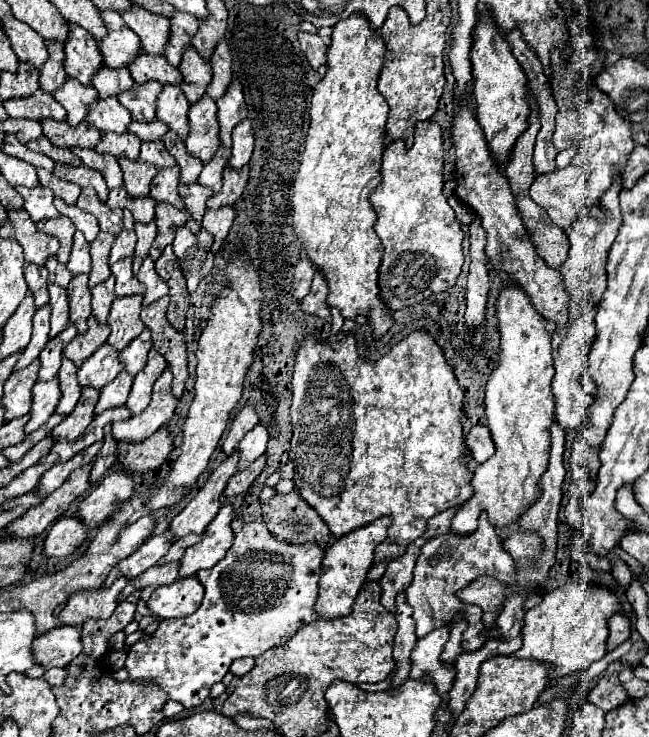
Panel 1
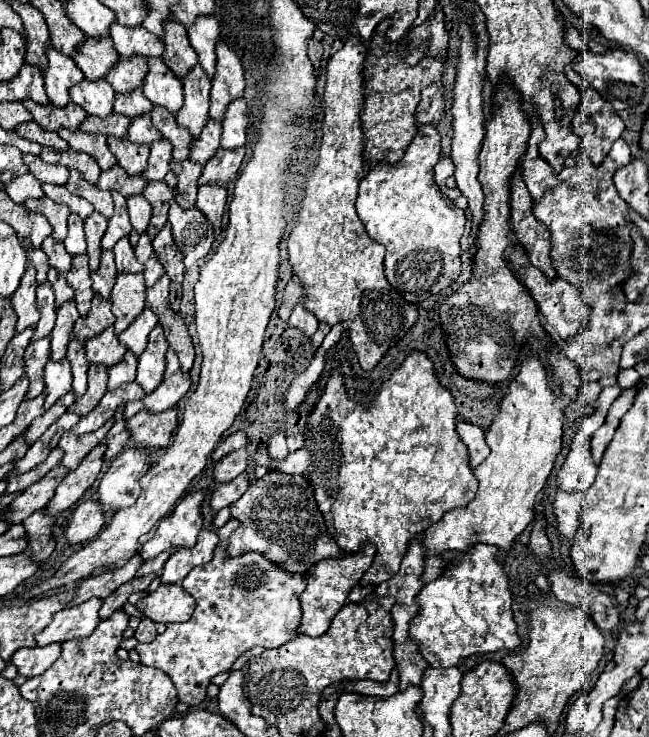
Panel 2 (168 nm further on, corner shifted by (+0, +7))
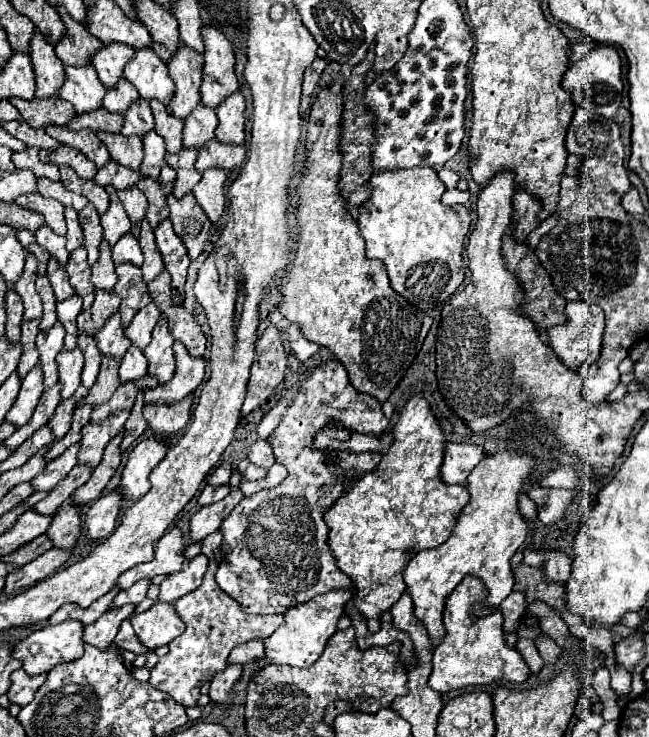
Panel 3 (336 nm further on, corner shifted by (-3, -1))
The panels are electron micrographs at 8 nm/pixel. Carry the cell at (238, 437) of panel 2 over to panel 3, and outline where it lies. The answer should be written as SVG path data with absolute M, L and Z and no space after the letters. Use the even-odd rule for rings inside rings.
M220 463L220 465L208 475L208 483L210 483L210 485L228 483L230 475L232 475L232 465L230 465L230 463Z

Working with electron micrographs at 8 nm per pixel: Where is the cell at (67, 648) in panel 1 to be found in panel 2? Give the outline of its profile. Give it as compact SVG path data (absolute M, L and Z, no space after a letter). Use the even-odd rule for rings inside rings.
M47 645L47 647L33 647L33 649L19 649L13 655L13 665L17 667L19 675L31 679L45 673L61 655L61 645Z

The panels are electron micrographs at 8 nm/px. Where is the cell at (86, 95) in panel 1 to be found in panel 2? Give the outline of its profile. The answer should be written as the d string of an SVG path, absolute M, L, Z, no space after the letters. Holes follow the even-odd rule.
M47 47L47 69L43 71L45 93L55 107L69 103L69 87L83 81L83 71L71 61L71 57Z

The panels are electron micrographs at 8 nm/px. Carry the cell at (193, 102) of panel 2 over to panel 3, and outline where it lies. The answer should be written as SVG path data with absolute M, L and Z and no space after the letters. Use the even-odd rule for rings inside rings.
M180 41L178 55L170 61L168 71L170 77L176 83L176 95L170 101L168 109L174 117L186 119L202 101L200 97L200 87L202 87L202 55L194 53L192 49L186 49Z

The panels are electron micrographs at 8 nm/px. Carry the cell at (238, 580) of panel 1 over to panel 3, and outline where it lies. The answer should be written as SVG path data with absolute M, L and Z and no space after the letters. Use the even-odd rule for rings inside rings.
M220 529L210 533L202 541L202 553L208 555L208 559L210 559L204 581L198 589L186 593L184 597L180 597L176 601L178 611L184 617L186 631L168 645L170 651L164 657L160 657L160 661L156 663L156 667L152 669L150 679L148 679L148 683L152 687L170 693L184 707L198 705L200 687L204 683L212 681L212 677L216 673L226 669L226 665L228 665L226 659L234 647L238 647L246 641L252 641L252 639L264 641L280 625L284 625L284 615L248 615L234 597L230 597L226 591L222 591L218 587L218 583L214 581L214 573L218 567L214 551L220 549L220 545L222 545L222 531ZM184 605L188 605L188 607L184 607Z

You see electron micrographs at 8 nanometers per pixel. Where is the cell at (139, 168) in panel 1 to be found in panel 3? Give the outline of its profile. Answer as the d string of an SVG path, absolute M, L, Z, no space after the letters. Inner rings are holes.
M98 133L100 141L108 147L110 157L128 169L138 171L142 163L142 139L138 137L124 137L124 135L114 135L114 133Z

